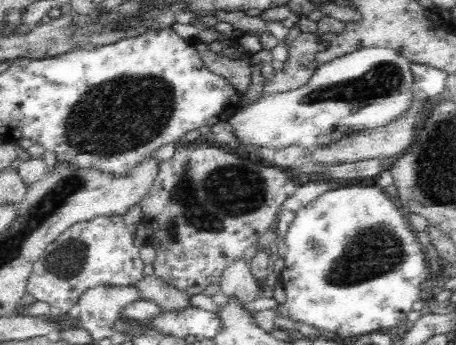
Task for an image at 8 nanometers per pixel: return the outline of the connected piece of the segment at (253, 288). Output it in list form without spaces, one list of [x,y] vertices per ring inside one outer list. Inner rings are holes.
[[[238,256],[224,268],[222,274],[224,296],[240,296],[240,300],[258,300],[262,296],[262,284],[252,276],[252,266],[244,256]]]

